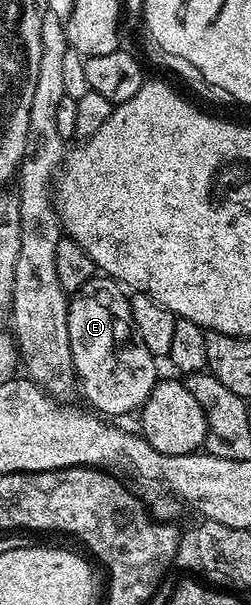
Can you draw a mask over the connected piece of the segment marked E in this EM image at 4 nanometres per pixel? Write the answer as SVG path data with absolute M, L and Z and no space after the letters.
M95 275L92 280L86 281L76 290L69 298L68 304L70 307L68 339L74 360L74 372L77 384L79 386L82 384L83 395L90 400L89 408L110 419L118 419L114 417L122 417L125 413L137 414L148 399L152 387L160 379L160 373L158 373L159 362L148 351L148 347L144 347L132 323L130 297L127 290L113 277Z

